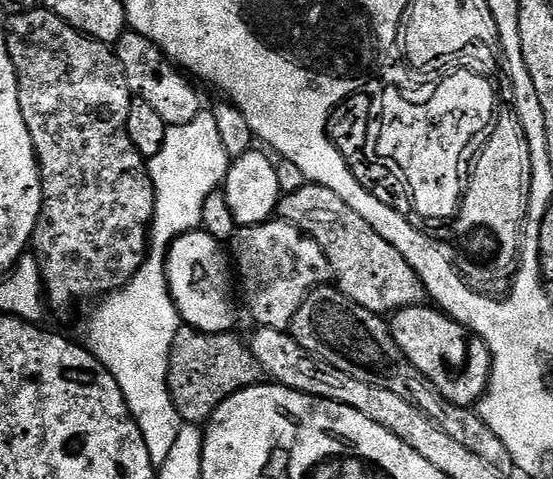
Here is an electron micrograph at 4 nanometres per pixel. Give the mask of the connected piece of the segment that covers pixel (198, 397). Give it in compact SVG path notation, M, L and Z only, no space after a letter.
M187 326L176 331L170 350L168 386L173 404L185 425L207 425L223 400L264 379L264 367L258 358L254 358L251 347L245 341L243 344L236 334L200 332Z

